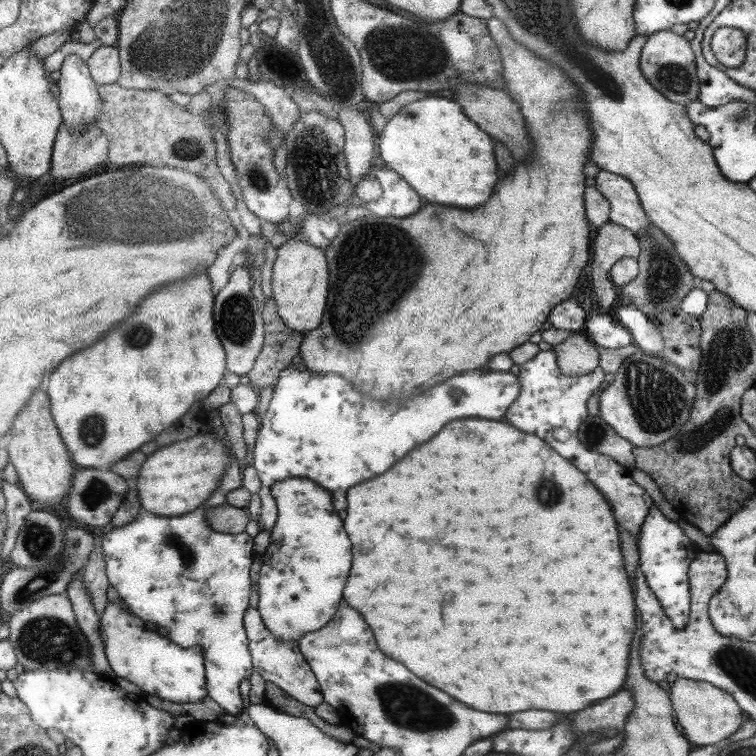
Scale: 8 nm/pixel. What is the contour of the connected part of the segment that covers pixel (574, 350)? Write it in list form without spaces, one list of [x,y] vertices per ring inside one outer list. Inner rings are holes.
[[[580,330],[581,333],[574,334],[568,337],[562,344],[558,344],[553,349],[556,355],[559,356],[560,370],[563,370],[564,374],[575,376],[590,374],[599,367],[600,354],[599,351],[594,348],[593,342],[586,337],[586,333]]]

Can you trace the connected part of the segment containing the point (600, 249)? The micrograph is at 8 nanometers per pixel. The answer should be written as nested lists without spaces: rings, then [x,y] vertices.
[[[608,222],[598,228],[592,249],[592,284],[600,304],[604,308],[611,308],[619,292],[609,278],[610,269],[622,258],[637,259],[641,252],[639,241],[630,230]]]

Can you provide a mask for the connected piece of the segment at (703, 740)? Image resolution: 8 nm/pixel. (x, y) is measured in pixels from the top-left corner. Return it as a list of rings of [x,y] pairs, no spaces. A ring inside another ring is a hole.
[[[678,677],[675,682],[667,685],[667,689],[671,693],[674,716],[679,719],[682,734],[698,747],[726,744],[726,740],[744,726],[743,710],[735,702],[734,696],[722,691],[720,687],[712,686],[710,682]]]

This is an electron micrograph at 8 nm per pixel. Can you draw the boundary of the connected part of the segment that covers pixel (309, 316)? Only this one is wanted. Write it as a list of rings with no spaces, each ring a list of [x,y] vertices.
[[[293,238],[277,248],[272,271],[272,292],[279,315],[288,327],[306,335],[318,328],[326,312],[326,294],[330,288],[330,264],[326,264],[326,250]]]

